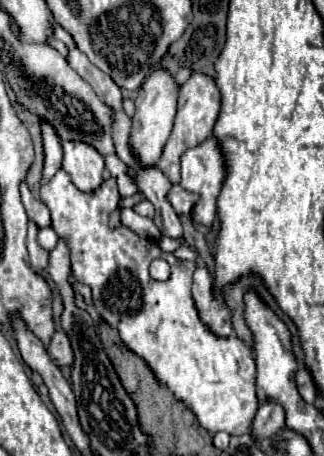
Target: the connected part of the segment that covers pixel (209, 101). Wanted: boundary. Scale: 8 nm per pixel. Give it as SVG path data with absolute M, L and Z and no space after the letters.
M192 74L188 78L188 82L180 88L174 128L172 128L172 134L170 134L170 138L164 146L164 152L160 156L160 162L158 162L158 168L164 172L164 176L172 184L180 182L180 156L188 148L194 148L194 146L202 144L206 138L212 136L212 128L216 124L218 112L220 112L220 92L216 88L214 80L210 76L204 76L204 74Z

